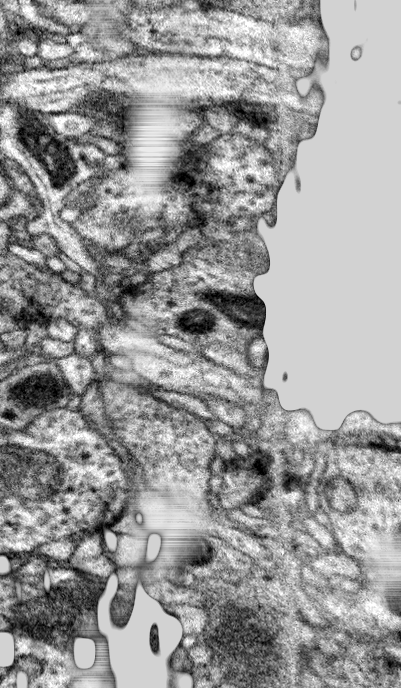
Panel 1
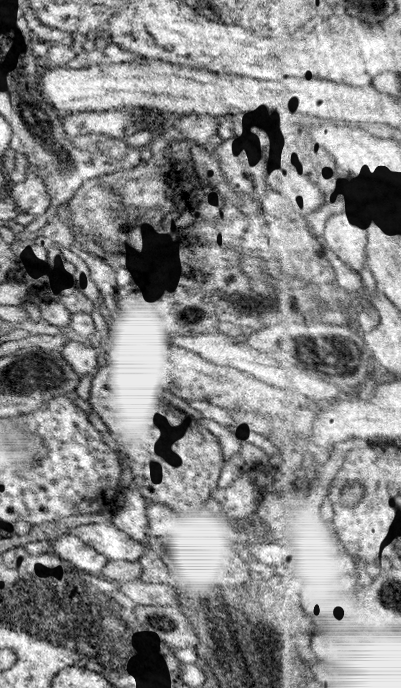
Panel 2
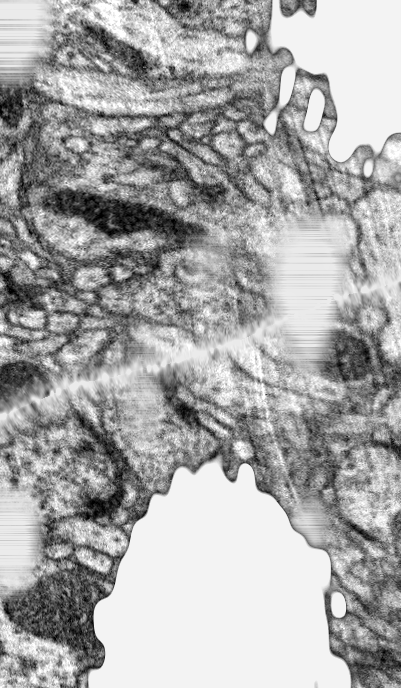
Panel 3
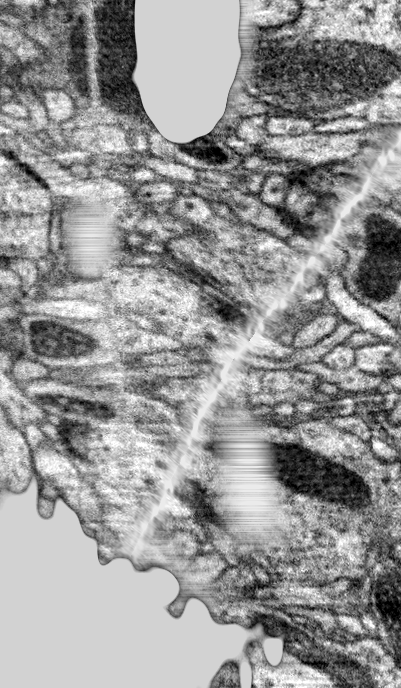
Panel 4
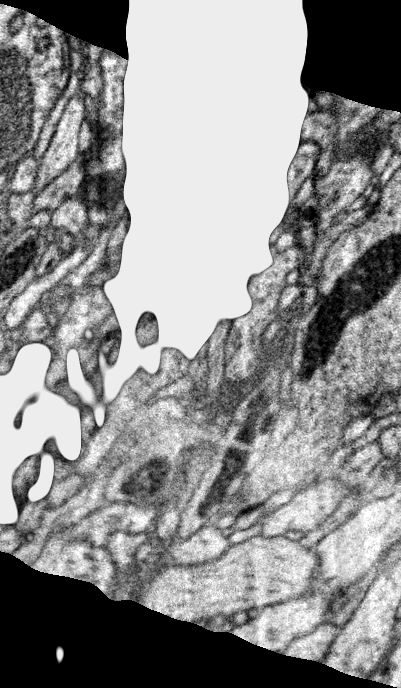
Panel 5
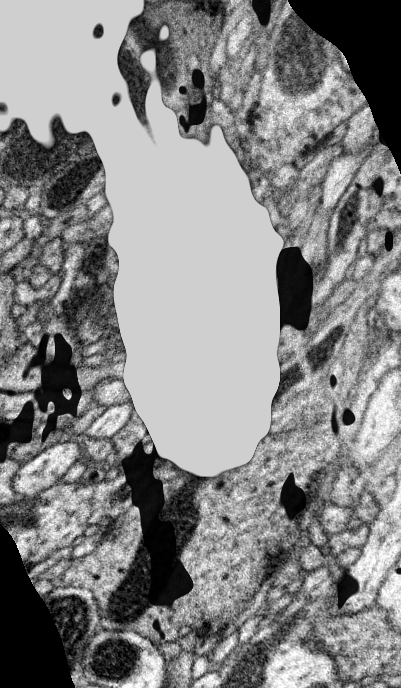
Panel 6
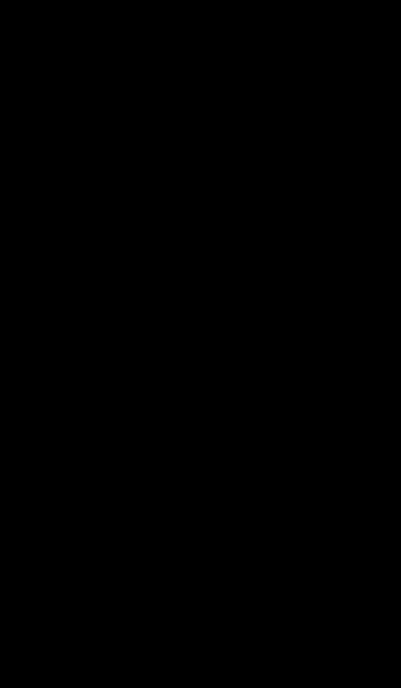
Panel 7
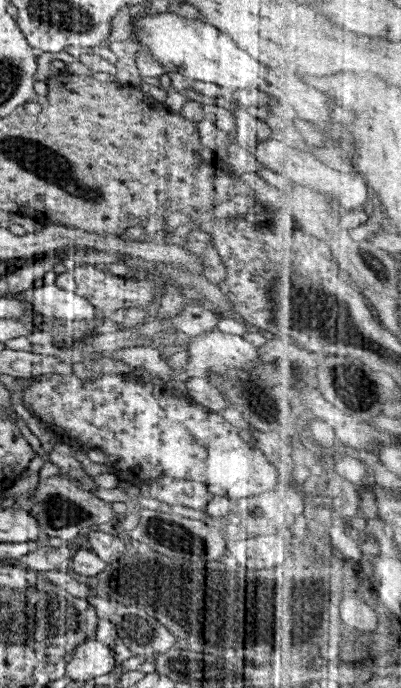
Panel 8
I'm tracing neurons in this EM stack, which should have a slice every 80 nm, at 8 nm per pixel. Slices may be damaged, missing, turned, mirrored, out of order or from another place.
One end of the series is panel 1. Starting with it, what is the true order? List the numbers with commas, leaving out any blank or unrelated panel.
1, 2, 3, 4, 5, 6, 8

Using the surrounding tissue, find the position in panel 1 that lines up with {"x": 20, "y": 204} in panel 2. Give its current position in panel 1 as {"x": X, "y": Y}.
{"x": 17, "y": 204}

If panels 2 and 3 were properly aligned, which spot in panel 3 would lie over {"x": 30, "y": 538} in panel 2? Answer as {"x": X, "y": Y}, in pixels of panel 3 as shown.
{"x": 52, "y": 545}

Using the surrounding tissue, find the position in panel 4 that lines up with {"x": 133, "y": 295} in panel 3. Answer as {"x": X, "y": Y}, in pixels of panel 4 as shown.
{"x": 276, "y": 384}

